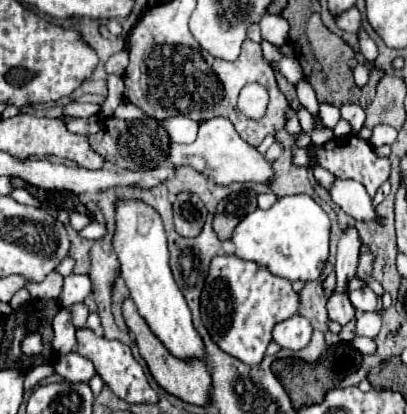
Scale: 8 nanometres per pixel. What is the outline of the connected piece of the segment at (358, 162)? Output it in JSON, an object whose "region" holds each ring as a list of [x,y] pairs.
{"region":[[[352,134],[333,138],[320,146],[316,154],[318,164],[340,178],[352,178],[364,184],[370,196],[374,196],[390,176],[388,158],[378,158],[366,140]]]}

